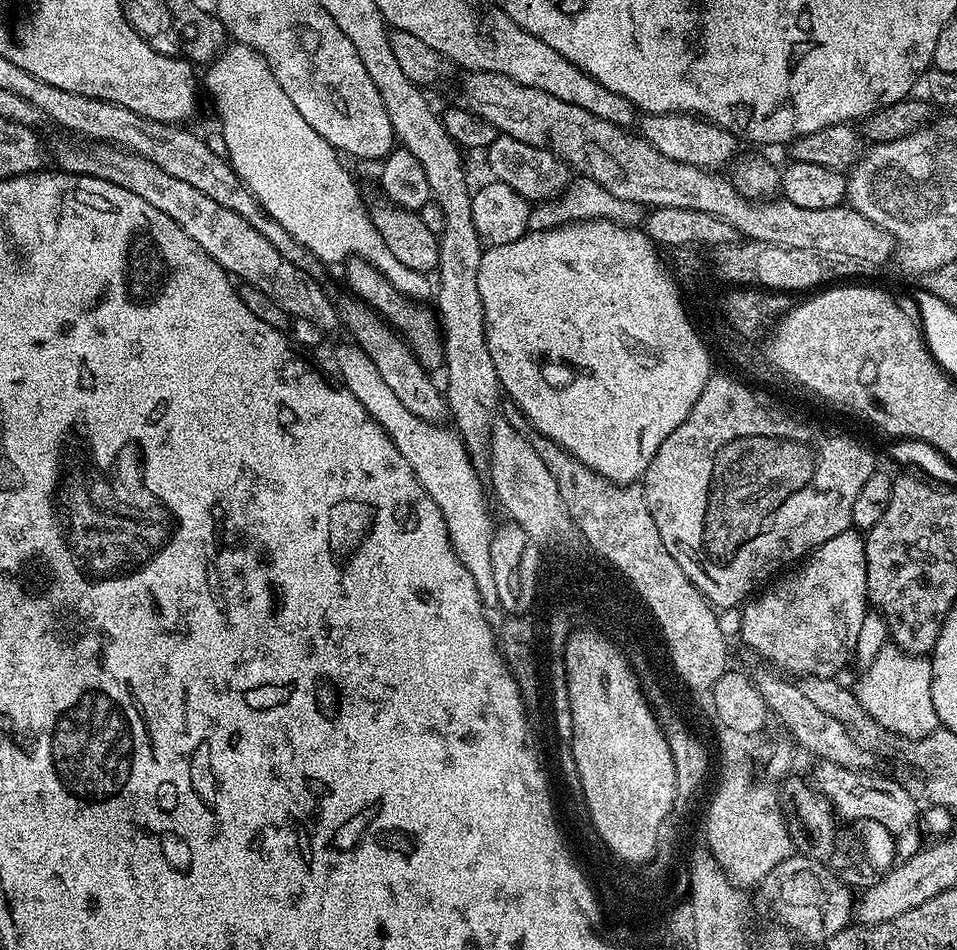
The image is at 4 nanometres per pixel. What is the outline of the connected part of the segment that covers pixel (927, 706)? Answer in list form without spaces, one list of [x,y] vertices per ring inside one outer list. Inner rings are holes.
[[[888,642],[878,651],[878,656],[868,668],[859,673],[860,680],[854,686],[859,704],[879,725],[888,732],[901,736],[906,740],[924,738],[940,726],[937,711],[934,710],[932,694],[932,662],[924,656],[913,656],[911,652],[903,652],[895,644]]]

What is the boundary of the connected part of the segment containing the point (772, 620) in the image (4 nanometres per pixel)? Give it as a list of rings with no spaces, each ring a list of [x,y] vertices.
[[[856,530],[838,534],[830,538],[830,542],[809,552],[803,563],[796,567],[788,570],[793,572],[785,571],[779,578],[773,579],[763,591],[753,595],[743,605],[744,613],[740,616],[740,636],[758,655],[765,656],[788,672],[793,672],[793,674],[788,673],[793,677],[839,677],[841,675],[839,672],[853,659],[858,634],[861,633],[862,620],[870,612],[866,586],[864,536]]]

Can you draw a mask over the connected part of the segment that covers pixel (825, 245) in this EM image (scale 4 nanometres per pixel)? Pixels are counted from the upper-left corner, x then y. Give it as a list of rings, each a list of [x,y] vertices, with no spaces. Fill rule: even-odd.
[[[468,72],[460,84],[460,96],[463,107],[476,112],[486,122],[490,122],[497,133],[516,138],[534,147],[546,148],[564,161],[573,173],[588,177],[599,186],[604,186],[619,198],[631,200],[653,208],[681,208],[682,210],[702,210],[706,214],[714,214],[734,226],[734,230],[745,241],[755,242],[761,246],[774,248],[793,248],[815,252],[824,258],[839,258],[843,261],[852,260],[858,266],[864,264],[884,264],[894,256],[894,241],[882,226],[874,226],[870,218],[858,214],[850,206],[827,208],[826,210],[805,210],[803,206],[794,206],[794,202],[783,198],[765,198],[751,200],[738,194],[736,185],[727,175],[698,166],[690,166],[686,162],[674,162],[674,158],[666,158],[653,144],[635,131],[620,128],[616,124],[606,122],[590,110],[582,106],[574,106],[570,102],[562,102],[562,98],[554,98],[554,94],[546,94],[546,90],[534,90],[534,86],[522,86],[514,82],[514,78],[506,78],[506,74],[493,72]]]

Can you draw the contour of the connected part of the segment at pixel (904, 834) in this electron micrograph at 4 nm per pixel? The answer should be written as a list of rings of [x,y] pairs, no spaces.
[[[821,760],[814,763],[810,783],[820,795],[824,796],[837,817],[845,816],[845,821],[874,819],[886,826],[896,841],[896,855],[901,861],[908,860],[920,851],[922,841],[922,808],[916,805],[917,797],[907,792],[896,780],[879,776],[873,770],[847,768],[834,762]]]

